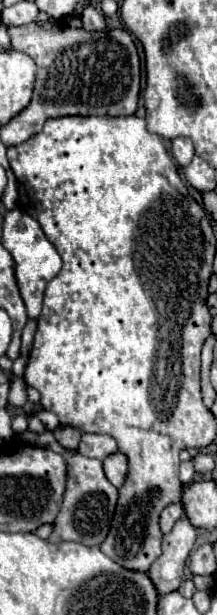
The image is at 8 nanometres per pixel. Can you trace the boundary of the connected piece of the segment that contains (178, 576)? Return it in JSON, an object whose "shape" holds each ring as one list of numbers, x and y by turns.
{"shape":[[186,516,176,522,170,534,162,540,162,556,150,566,148,576,154,582,158,594,170,594,180,588,184,580,186,558,196,542,196,530]]}

